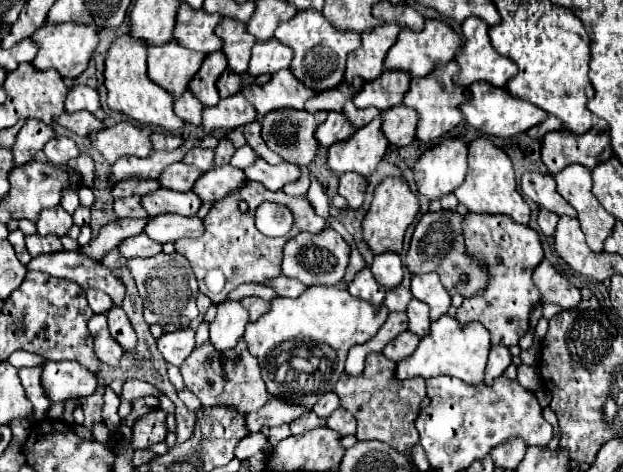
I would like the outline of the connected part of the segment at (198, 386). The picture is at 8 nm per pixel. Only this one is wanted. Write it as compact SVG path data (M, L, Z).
M239 340L239 344L227 352L215 352L215 348L211 348L209 342L201 348L195 348L183 362L181 374L183 374L185 386L201 400L203 408L231 406L239 414L247 414L263 408L263 404L267 404L269 400L267 388L261 380L259 364L255 356L247 352L247 346L243 344L243 340Z

